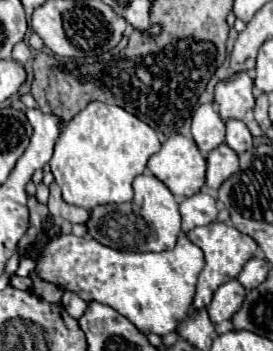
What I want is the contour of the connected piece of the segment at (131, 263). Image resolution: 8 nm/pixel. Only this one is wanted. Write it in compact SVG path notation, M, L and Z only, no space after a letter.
M55 235L51 237L45 247L41 249L39 257L35 259L35 273L61 289L73 291L81 295L85 301L99 301L111 305L123 317L127 317L141 333L145 335L167 335L177 329L177 325L187 317L189 305L195 295L197 275L203 269L203 251L193 245L185 235L179 235L175 249L163 253L123 253L105 245L99 245L95 239L85 239L77 235Z

